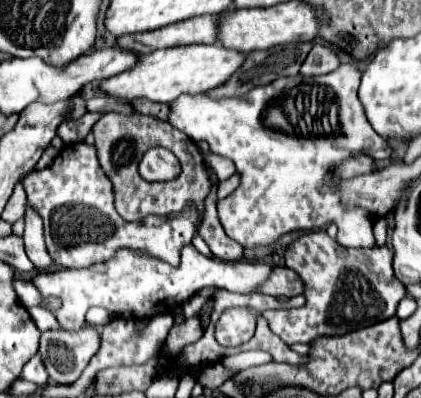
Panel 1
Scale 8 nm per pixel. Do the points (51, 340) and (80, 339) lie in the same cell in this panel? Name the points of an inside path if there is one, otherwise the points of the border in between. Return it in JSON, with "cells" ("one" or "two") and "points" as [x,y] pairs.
{"cells":"one","points":[[65,337]]}

